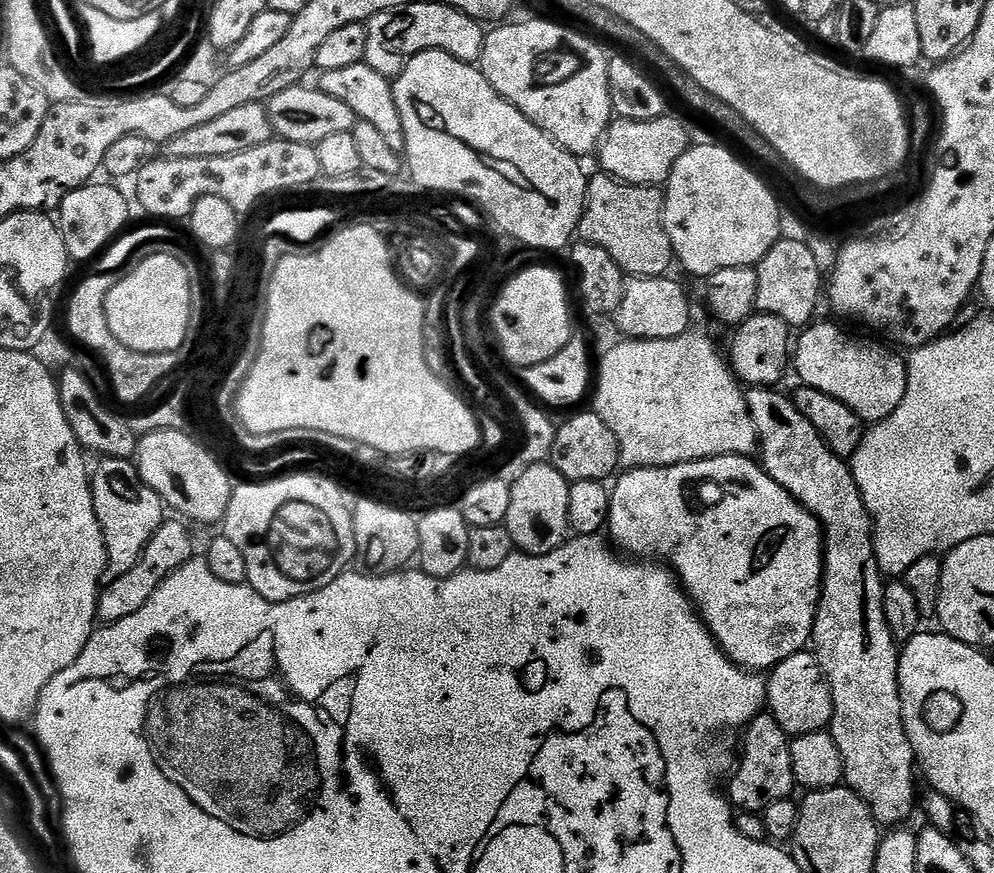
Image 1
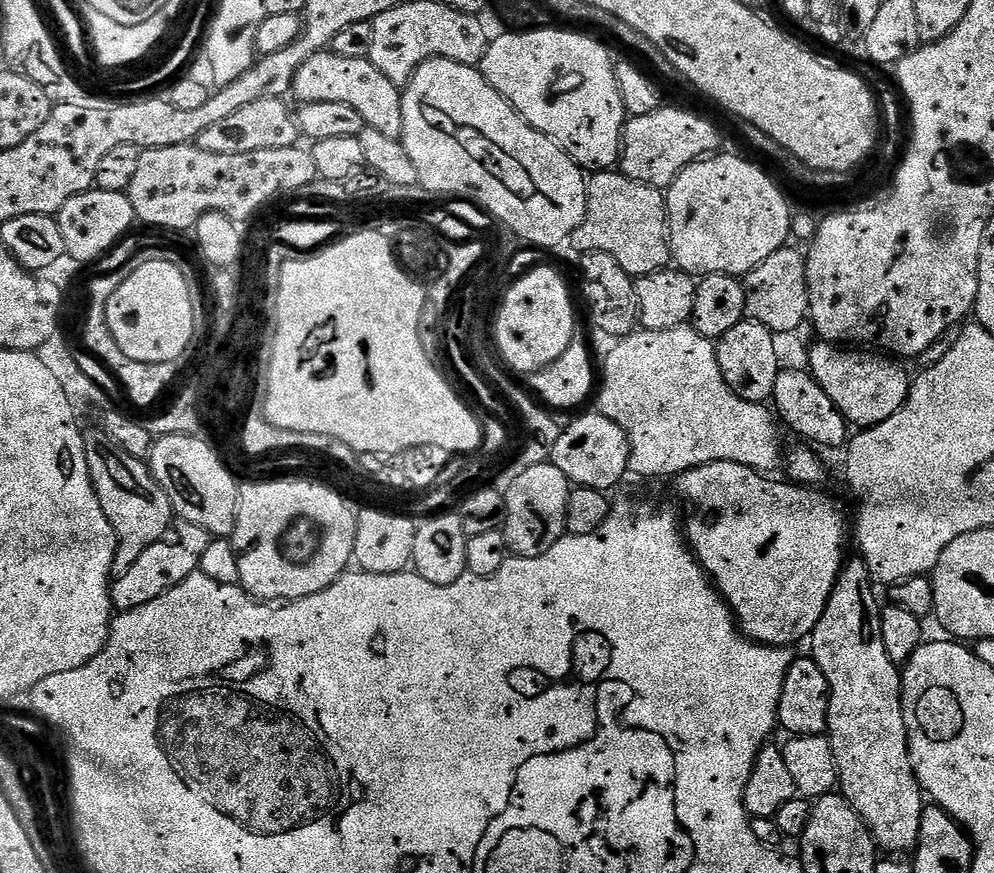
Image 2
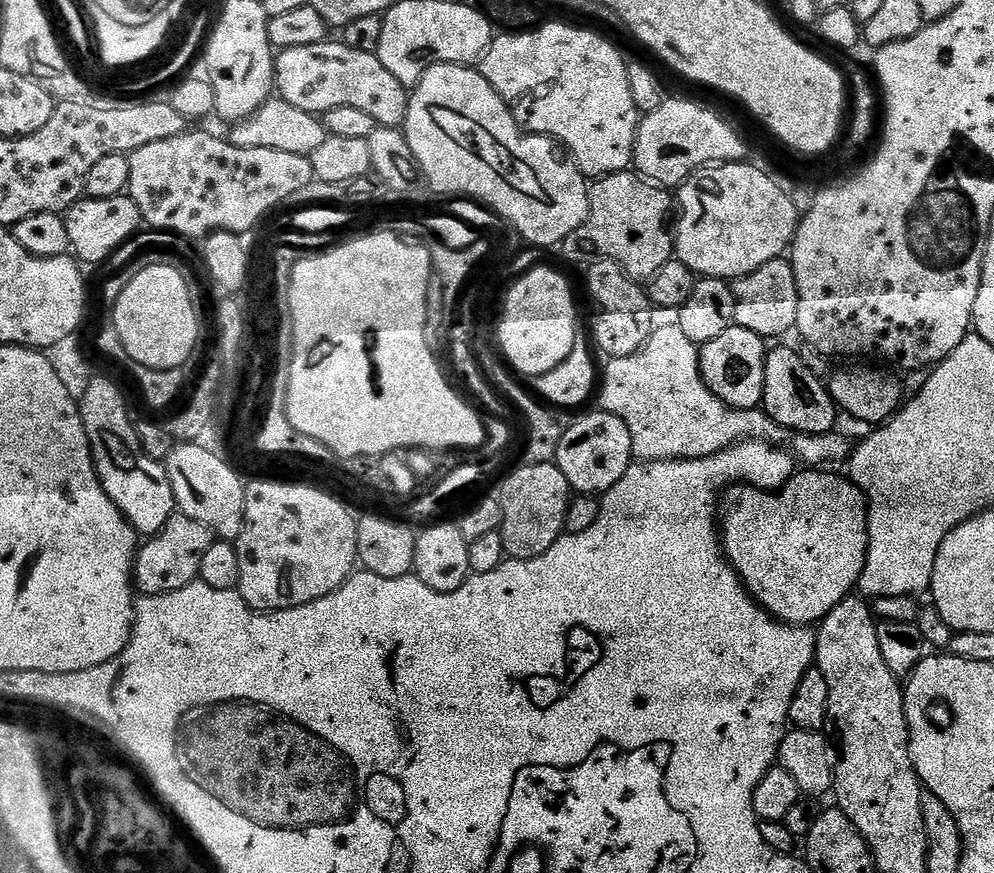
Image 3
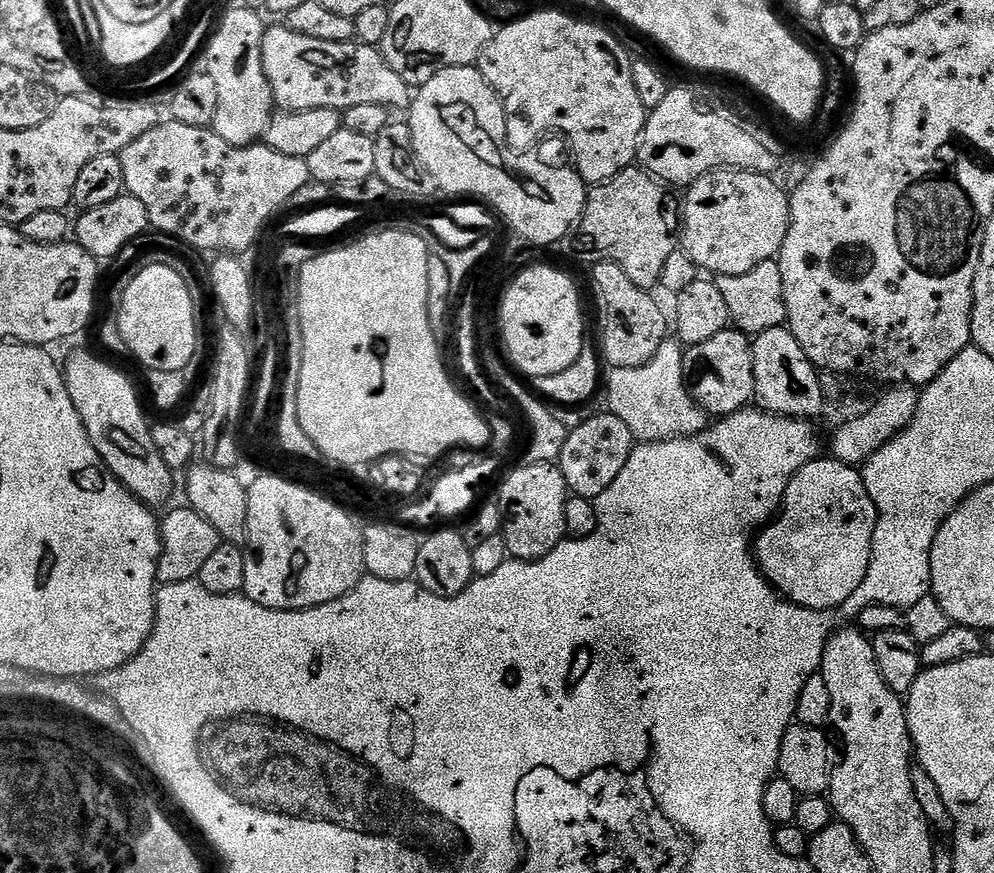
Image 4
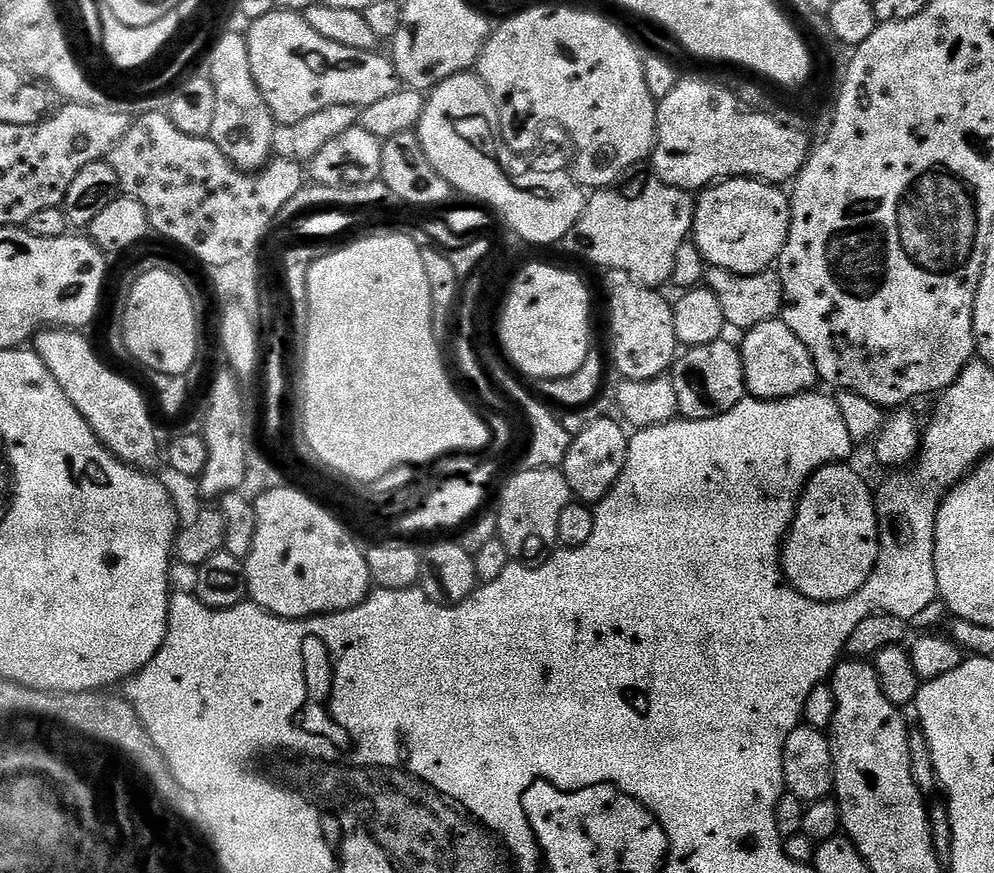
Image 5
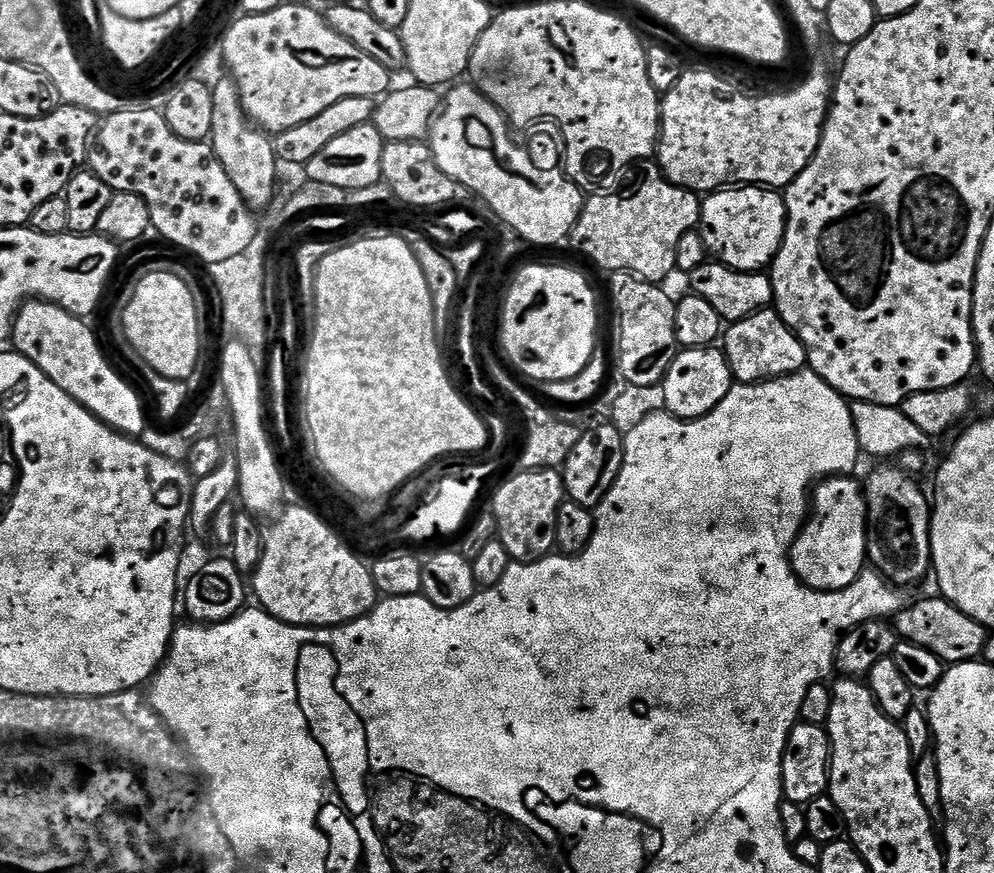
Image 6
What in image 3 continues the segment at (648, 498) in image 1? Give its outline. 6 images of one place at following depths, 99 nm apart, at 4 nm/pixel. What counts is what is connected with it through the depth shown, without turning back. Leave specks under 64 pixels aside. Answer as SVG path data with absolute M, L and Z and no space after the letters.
M800 470L787 480L784 487L774 492L761 492L758 488L751 488L748 484L737 484L725 491L722 496L722 543L728 557L729 564L740 575L740 581L757 602L766 611L775 616L777 620L786 624L819 625L820 621L827 618L830 610L838 606L845 596L853 595L854 589L859 585L860 575L866 566L868 553L868 499L864 491L855 484L847 475L835 476L829 470Z

